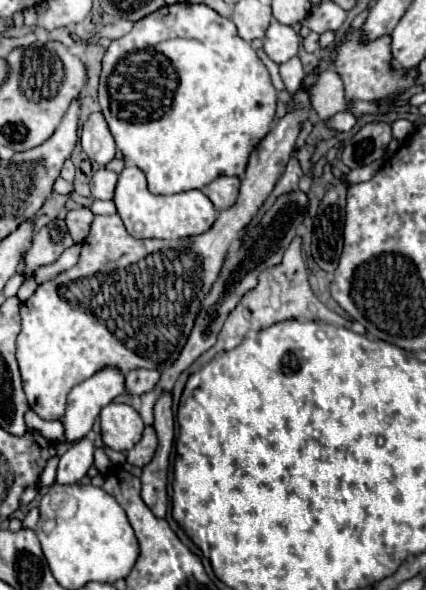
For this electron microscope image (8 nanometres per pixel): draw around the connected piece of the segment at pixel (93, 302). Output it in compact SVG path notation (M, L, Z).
M331 43L325 49L319 49L317 55L319 55L319 65L305 75L303 87L291 95L287 103L287 113L275 121L273 129L265 135L265 139L259 141L259 145L251 153L247 173L245 173L245 179L241 181L241 189L235 205L229 209L223 209L209 231L195 237L175 239L175 241L135 239L125 231L125 225L117 213L107 217L95 215L91 223L91 231L83 241L79 263L69 271L59 273L55 279L41 283L37 291L25 303L21 303L21 311L19 311L21 333L17 335L17 363L19 363L29 407L39 417L47 421L61 419L65 415L67 393L75 385L79 385L81 381L97 373L101 367L113 365L113 367L119 367L123 373L137 367L163 371L165 367L169 367L169 363L173 363L179 357L193 329L193 321L199 313L199 303L215 283L219 269L227 257L229 245L237 237L237 231L243 229L253 219L253 215L257 215L259 207L263 205L267 195L273 191L277 179L285 171L285 165L293 153L301 125L311 117L311 111L313 111L307 89L315 85L319 73L333 67L335 43Z

